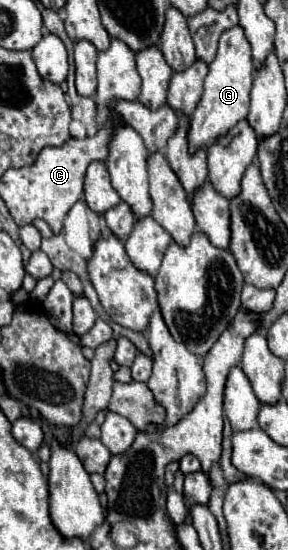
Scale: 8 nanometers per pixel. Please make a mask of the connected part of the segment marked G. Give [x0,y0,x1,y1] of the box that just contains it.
[187,26,255,154]

